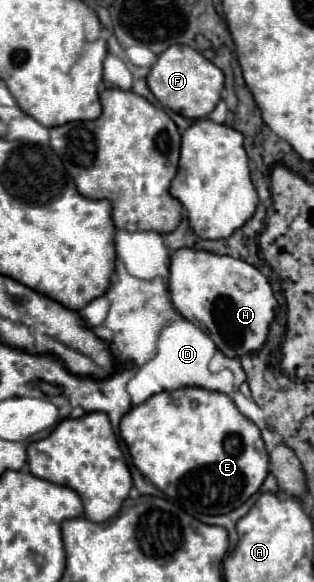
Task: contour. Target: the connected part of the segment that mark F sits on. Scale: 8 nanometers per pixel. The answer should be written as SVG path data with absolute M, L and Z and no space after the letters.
M174 44L166 52L162 52L146 80L148 80L148 88L164 108L170 108L192 120L206 118L216 108L220 100L220 92L224 88L222 70L214 66L210 60L206 60L194 48L182 44Z

